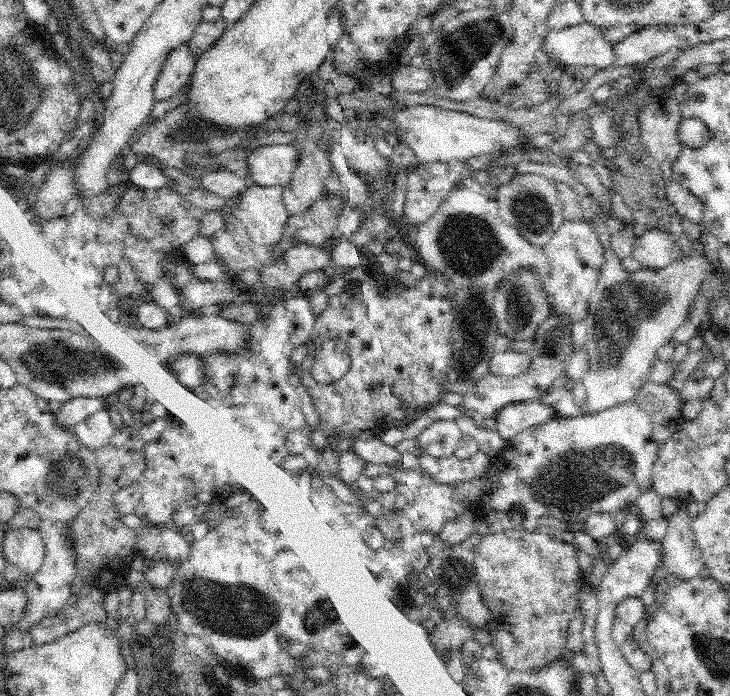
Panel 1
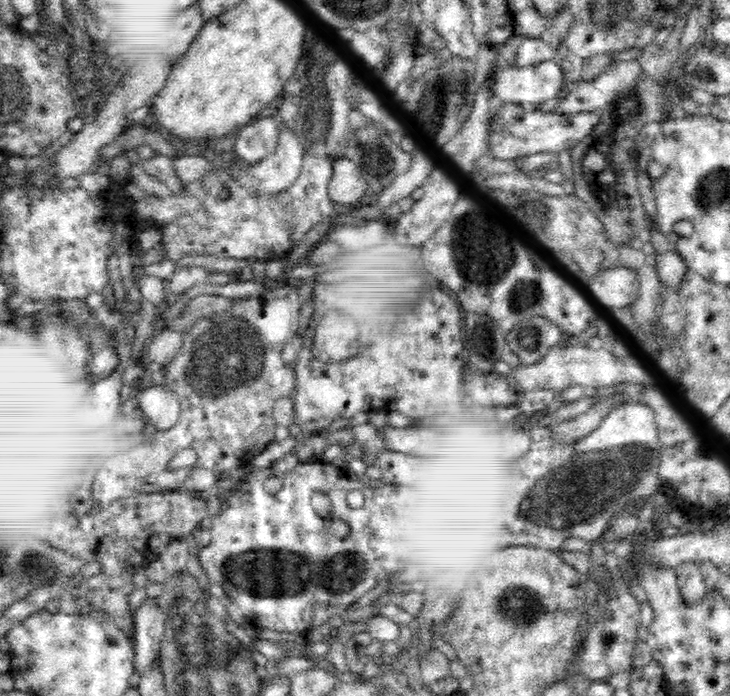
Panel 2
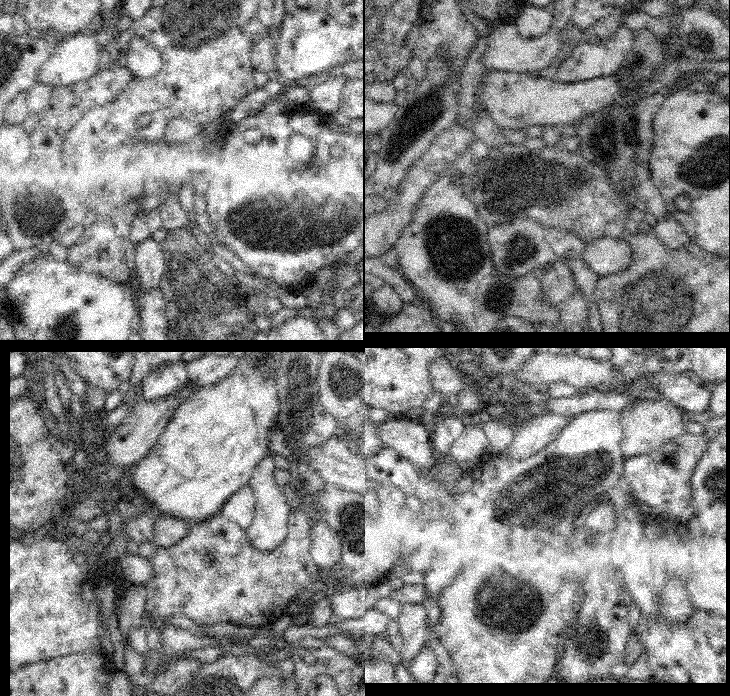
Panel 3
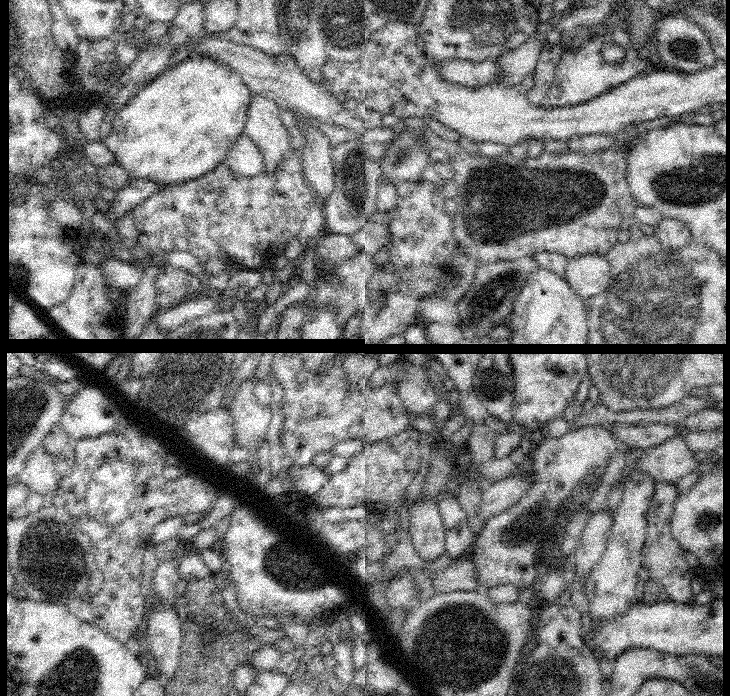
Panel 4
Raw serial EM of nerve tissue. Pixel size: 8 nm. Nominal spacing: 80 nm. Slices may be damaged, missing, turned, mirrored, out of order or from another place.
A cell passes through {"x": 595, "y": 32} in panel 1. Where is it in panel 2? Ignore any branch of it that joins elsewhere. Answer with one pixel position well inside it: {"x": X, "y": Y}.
{"x": 544, "y": 83}

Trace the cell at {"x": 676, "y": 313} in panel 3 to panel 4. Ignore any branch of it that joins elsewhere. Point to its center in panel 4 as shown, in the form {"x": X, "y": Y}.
{"x": 667, "y": 319}

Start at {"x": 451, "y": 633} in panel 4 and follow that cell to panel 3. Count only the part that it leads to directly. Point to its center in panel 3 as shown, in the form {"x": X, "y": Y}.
{"x": 502, "y": 619}

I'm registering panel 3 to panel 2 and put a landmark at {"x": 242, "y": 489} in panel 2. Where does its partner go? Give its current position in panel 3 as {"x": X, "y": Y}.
{"x": 224, "y": 141}

